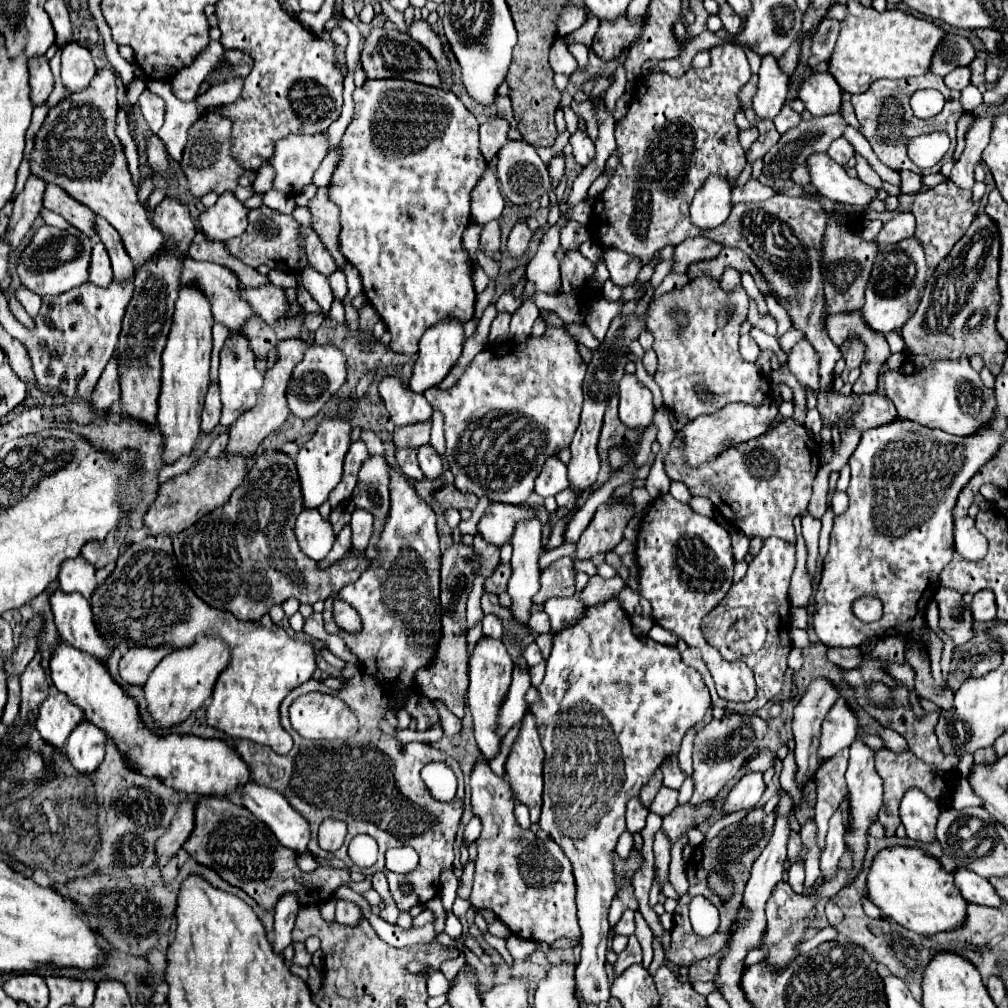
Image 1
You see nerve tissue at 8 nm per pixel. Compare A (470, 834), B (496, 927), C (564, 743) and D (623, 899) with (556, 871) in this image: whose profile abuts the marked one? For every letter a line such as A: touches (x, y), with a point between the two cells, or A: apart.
A: touches (481, 825)
B: touches (505, 925)
C: touches (575, 884)
D: apart

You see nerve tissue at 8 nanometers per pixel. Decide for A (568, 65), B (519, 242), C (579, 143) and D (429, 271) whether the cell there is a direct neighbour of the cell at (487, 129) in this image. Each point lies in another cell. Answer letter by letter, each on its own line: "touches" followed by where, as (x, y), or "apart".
A: apart
B: apart
C: apart
D: touches (479, 145)

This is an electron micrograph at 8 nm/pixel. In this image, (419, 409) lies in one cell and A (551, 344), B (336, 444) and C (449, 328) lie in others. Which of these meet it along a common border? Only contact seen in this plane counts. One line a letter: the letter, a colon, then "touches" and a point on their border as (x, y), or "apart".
A: touches (427, 400)
B: apart
C: touches (413, 390)

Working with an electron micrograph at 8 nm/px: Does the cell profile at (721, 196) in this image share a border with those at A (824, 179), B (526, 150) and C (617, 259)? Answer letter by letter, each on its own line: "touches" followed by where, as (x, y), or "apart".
A: apart
B: apart
C: apart

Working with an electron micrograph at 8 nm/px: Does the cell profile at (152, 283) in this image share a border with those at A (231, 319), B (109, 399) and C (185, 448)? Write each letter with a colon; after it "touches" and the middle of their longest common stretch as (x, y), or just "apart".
A: touches (182, 268)
B: touches (119, 378)
C: touches (161, 354)

